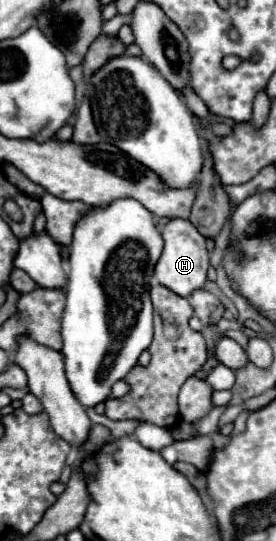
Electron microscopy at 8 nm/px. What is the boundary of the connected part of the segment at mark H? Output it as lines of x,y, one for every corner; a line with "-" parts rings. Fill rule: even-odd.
170,219
162,229
162,237
164,237
164,251
154,269
154,277
158,279
158,283
168,287
180,297
188,297
192,291
202,289
206,283
206,273
208,273
206,239
186,219

